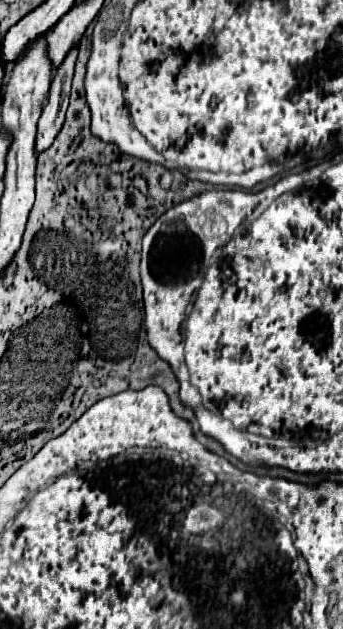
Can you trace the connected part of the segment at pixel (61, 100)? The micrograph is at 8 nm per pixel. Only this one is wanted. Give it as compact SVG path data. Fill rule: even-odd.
M72 47L66 55L66 59L58 65L52 87L42 111L42 117L38 121L38 151L44 151L46 147L52 145L56 139L58 131L62 129L64 123L64 113L68 107L68 95L70 95L70 83L74 75L74 63L76 63L78 47Z

